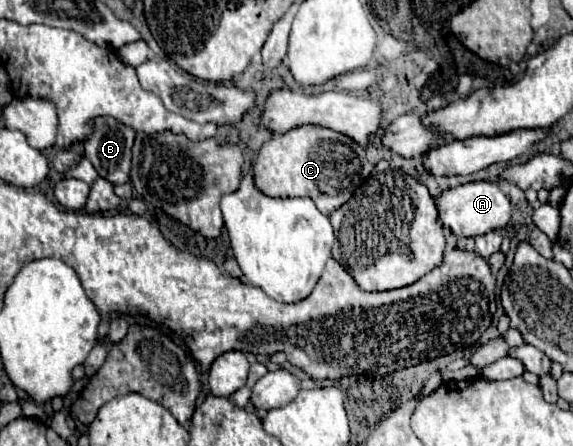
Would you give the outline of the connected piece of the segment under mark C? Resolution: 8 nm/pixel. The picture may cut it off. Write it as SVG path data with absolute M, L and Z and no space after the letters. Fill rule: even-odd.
M301 125L263 143L251 173L261 193L269 197L309 197L323 215L329 215L351 199L355 191L353 181L363 181L371 169L373 165L367 161L365 149L351 137L315 125Z

